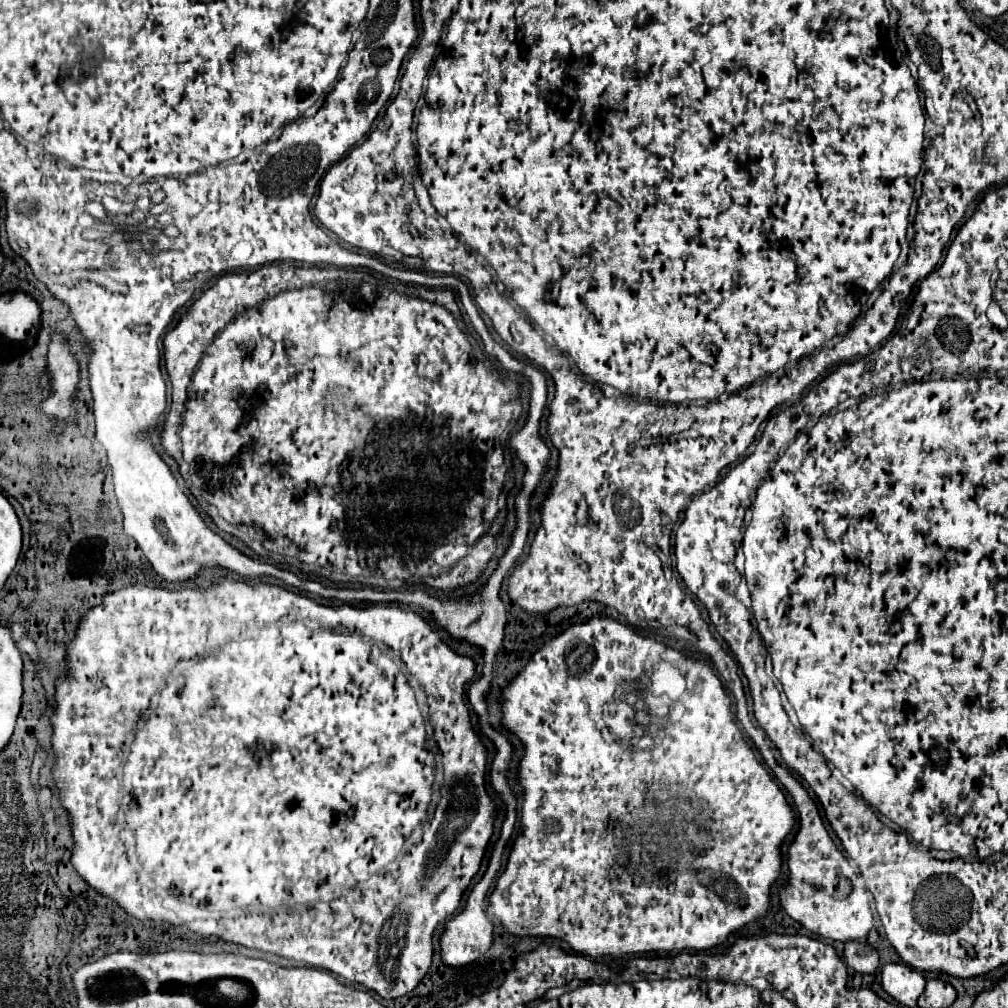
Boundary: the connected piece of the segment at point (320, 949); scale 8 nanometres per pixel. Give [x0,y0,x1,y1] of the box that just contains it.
[51,580,497,1000]

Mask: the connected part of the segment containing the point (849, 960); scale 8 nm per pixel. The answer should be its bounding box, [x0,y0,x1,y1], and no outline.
[843,942,879,974]

